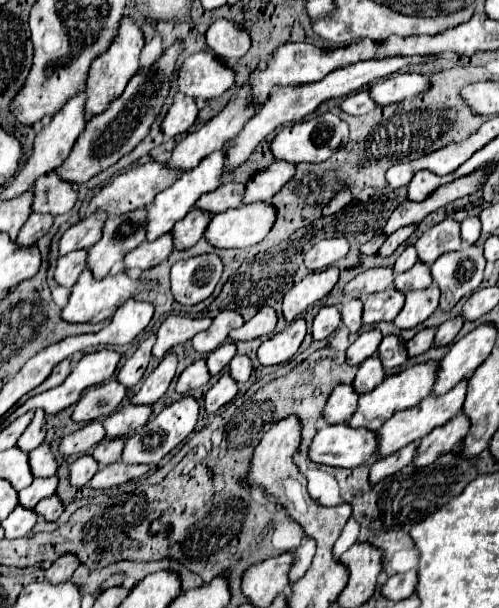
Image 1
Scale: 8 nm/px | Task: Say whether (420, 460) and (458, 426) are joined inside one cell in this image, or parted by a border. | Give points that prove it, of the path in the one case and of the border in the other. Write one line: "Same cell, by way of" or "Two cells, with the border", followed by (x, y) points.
Same cell, by way of (442, 442)

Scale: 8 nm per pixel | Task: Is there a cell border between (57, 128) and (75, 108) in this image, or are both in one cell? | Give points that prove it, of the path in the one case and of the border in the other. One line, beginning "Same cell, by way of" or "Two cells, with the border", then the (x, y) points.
Same cell, by way of (66, 121)

